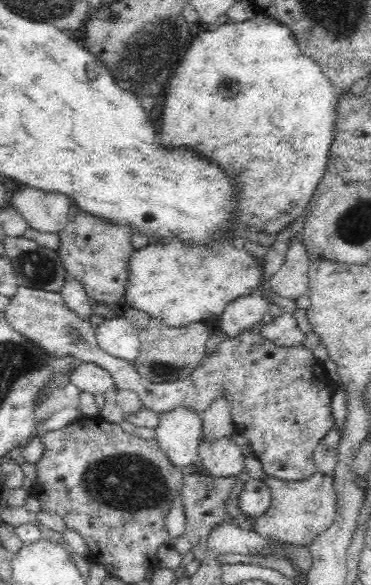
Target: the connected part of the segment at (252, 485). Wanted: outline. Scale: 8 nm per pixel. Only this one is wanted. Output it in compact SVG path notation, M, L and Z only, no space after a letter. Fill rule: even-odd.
M249 480L238 494L236 504L243 518L257 517L266 512L270 506L270 489L262 480Z

